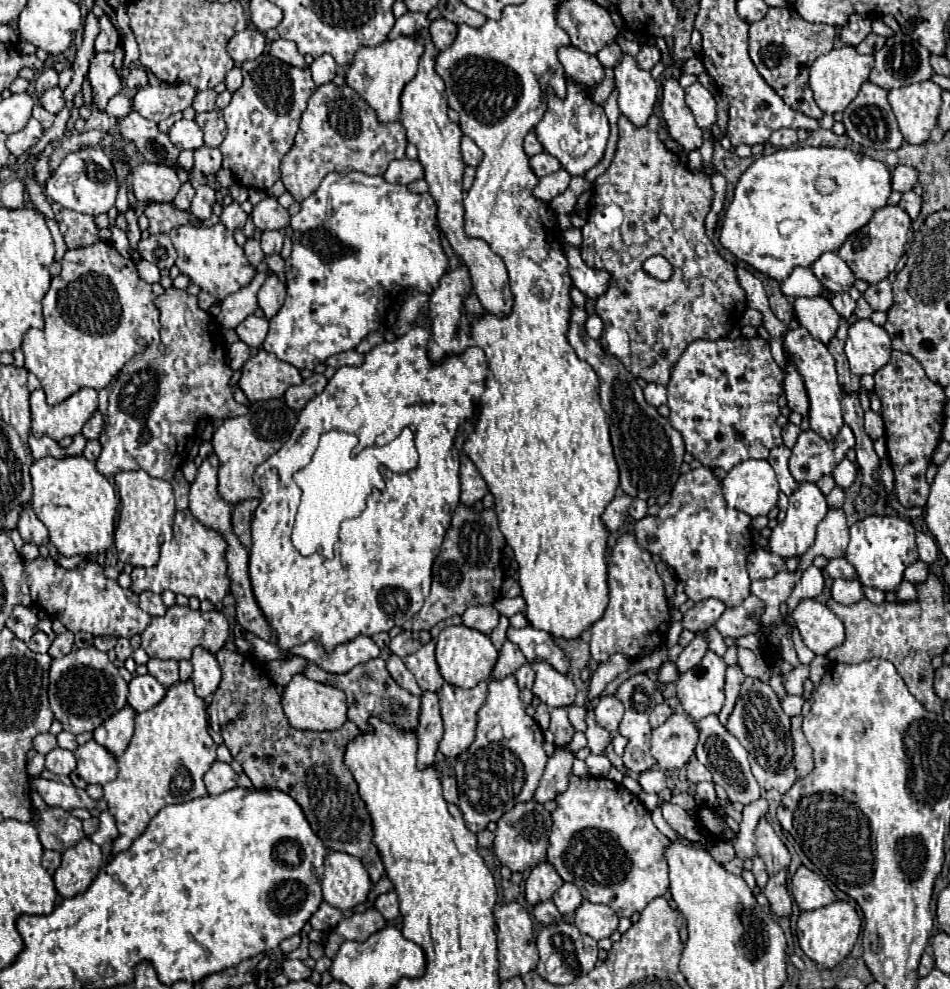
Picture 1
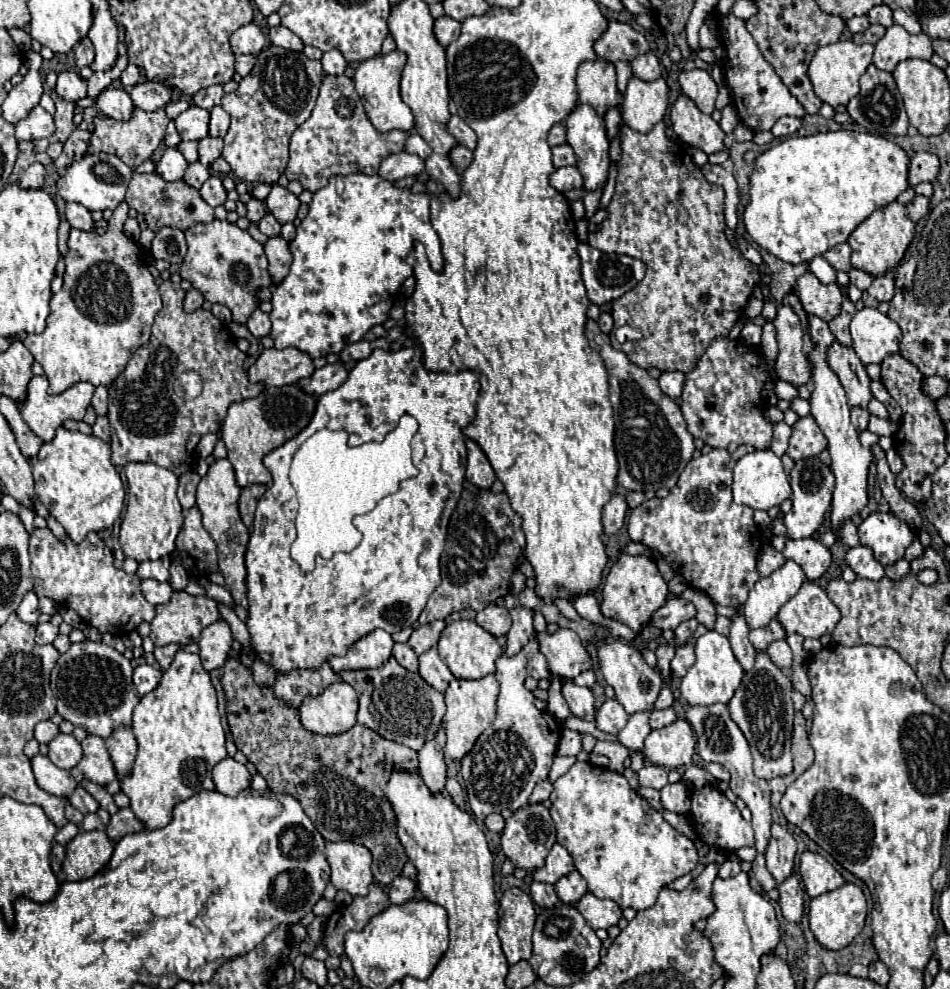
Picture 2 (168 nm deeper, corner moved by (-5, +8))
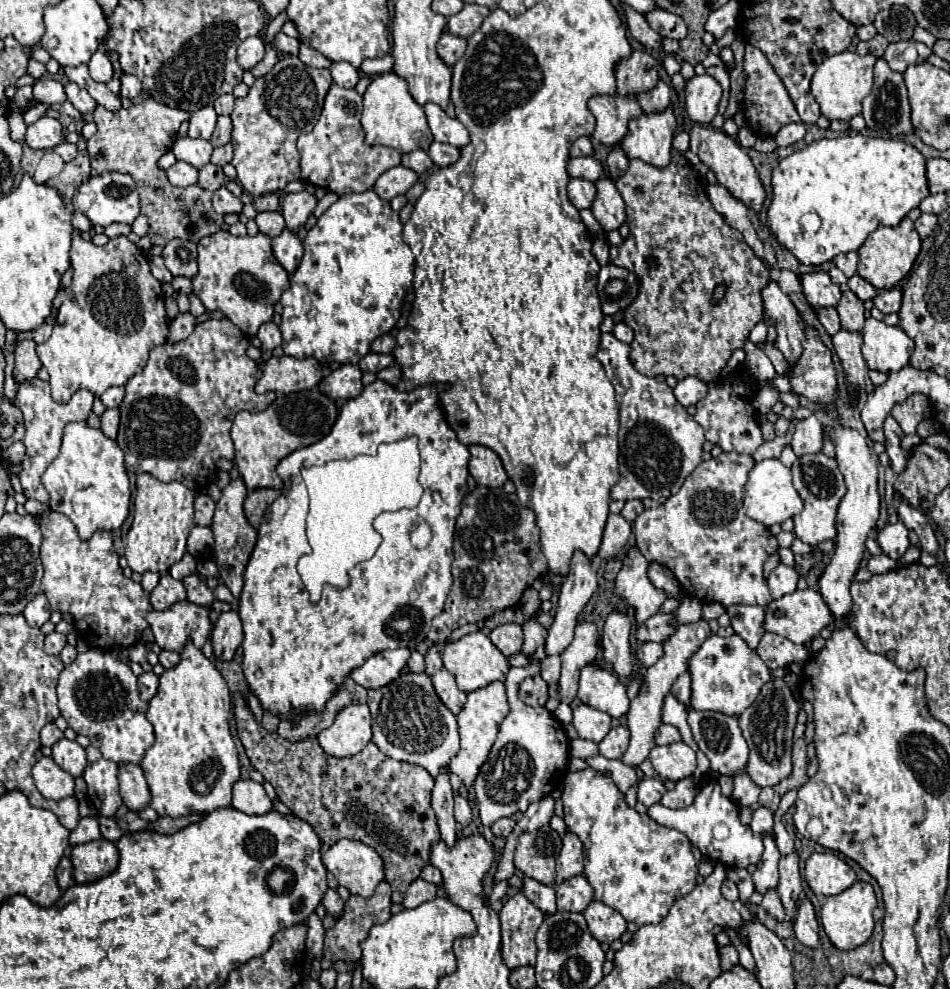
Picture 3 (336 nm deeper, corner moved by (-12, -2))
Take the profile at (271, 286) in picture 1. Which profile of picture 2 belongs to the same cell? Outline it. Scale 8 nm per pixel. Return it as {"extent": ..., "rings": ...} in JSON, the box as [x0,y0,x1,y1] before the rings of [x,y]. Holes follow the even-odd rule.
{"extent":[264,235,292,283],"rings":[[[280,235],[278,237],[270,237],[264,245],[264,251],[266,251],[266,257],[268,257],[268,271],[274,279],[274,283],[280,283],[286,273],[290,271],[290,261],[292,261],[292,253],[288,249],[288,241],[282,239]]]}

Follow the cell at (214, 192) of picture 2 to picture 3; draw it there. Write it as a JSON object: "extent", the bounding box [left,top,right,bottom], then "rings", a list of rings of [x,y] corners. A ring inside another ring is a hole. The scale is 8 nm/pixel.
{"extent":[213,187,243,215],"rings":[[[225,187],[217,189],[213,193],[213,209],[219,213],[219,215],[229,215],[229,213],[241,213],[241,207],[243,203],[233,195],[229,193]]]}

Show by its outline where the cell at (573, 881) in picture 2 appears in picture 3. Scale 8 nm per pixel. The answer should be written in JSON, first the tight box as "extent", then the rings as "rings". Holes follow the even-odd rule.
{"extent":[555,875,593,911],"rings":[[[583,875],[567,879],[565,883],[555,887],[557,891],[557,911],[585,911],[585,907],[593,901],[593,889]]]}

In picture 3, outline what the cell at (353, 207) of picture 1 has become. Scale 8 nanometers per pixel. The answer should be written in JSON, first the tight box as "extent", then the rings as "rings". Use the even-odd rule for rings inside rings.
{"extent":[281,189,415,363],"rings":[[[373,189],[365,193],[351,193],[339,197],[315,223],[303,239],[305,255],[291,275],[289,289],[281,295],[281,333],[285,355],[307,359],[315,357],[321,363],[359,363],[369,353],[375,337],[391,331],[401,315],[401,303],[413,289],[415,255],[401,239],[403,223],[399,213],[391,209],[389,201],[381,199]]]}

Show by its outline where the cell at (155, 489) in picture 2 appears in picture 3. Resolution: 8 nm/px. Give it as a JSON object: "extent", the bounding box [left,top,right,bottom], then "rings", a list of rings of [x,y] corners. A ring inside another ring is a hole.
{"extent":[125,473,195,573],"rings":[[[149,473],[137,475],[137,493],[133,501],[133,525],[127,533],[125,557],[133,571],[167,573],[169,567],[187,553],[187,535],[193,529],[193,497],[195,493],[179,481],[163,483]]]}

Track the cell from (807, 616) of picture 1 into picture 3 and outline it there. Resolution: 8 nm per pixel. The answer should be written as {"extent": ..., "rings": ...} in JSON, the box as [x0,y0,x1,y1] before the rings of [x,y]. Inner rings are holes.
{"extent":[765,589,833,645],"rings":[[[797,589],[777,601],[771,601],[765,615],[765,631],[783,635],[797,645],[805,645],[815,639],[831,623],[833,613],[815,589]],[[775,609],[781,609],[785,615],[775,617]]]}

